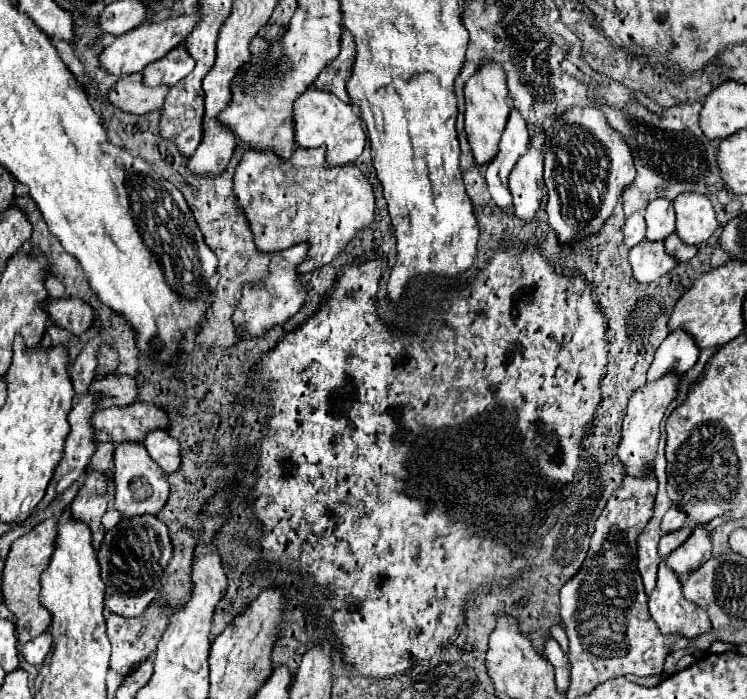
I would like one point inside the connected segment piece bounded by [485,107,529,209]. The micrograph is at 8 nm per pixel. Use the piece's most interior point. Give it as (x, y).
(514, 141)

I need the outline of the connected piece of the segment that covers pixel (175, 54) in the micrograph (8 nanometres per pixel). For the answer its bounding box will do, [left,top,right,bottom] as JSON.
[143,45,195,87]

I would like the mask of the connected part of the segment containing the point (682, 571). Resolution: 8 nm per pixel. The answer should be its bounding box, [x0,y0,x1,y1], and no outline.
[667,527,711,575]

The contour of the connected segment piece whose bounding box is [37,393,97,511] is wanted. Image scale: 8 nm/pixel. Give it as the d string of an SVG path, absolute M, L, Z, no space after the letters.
M89 393L71 409L71 413L69 413L71 431L69 431L69 435L65 437L65 455L63 455L61 463L57 465L57 469L55 469L55 473L53 473L53 479L51 479L51 483L49 483L49 487L47 487L47 493L45 493L45 497L41 499L41 503L37 505L37 511L43 511L61 491L69 489L71 483L77 481L77 479L85 473L85 469L87 469L87 465L89 465L89 461L91 461L91 457L93 457L93 453L95 453L95 445L97 445L97 441L95 441L95 431L93 431L93 423L91 423L95 411L97 411L97 401L95 401L95 397L89 395Z

